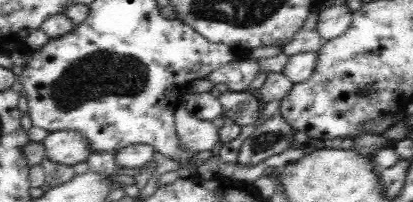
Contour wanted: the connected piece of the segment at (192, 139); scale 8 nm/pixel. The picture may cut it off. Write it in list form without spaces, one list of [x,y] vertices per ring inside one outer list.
[[[184,104],[174,110],[174,129],[177,130],[178,143],[194,154],[212,150],[219,144],[218,128],[212,121],[200,120],[190,114]]]

